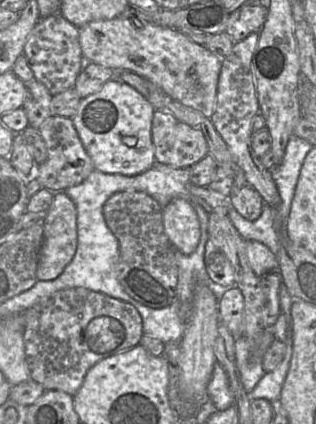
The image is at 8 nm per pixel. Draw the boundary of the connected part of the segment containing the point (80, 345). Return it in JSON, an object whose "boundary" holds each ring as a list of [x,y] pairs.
{"boundary":[[[82,287],[58,291],[23,314],[25,360],[30,379],[39,383],[45,390],[59,390],[71,396],[79,390],[91,367],[100,360],[139,345],[144,335],[141,315],[134,306]]]}

